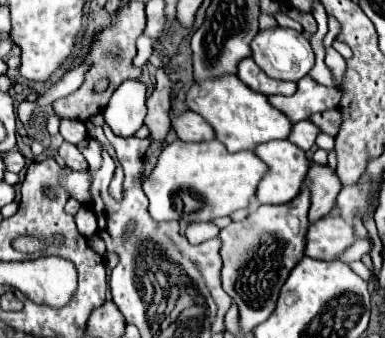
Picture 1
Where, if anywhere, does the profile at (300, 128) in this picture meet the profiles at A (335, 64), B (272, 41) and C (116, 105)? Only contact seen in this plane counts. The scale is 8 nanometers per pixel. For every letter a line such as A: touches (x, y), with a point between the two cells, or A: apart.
A: apart
B: apart
C: apart

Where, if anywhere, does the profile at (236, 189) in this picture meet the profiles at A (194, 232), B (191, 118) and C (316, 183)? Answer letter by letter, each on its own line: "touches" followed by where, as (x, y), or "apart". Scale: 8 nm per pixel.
A: touches (197, 221)
B: touches (195, 141)
C: apart

